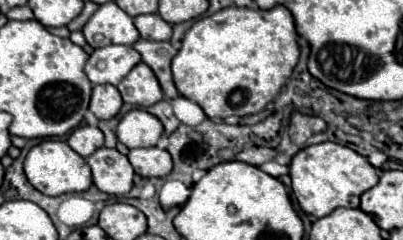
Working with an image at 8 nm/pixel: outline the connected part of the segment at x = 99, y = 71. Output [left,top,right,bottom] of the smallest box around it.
[84,46,140,84]

